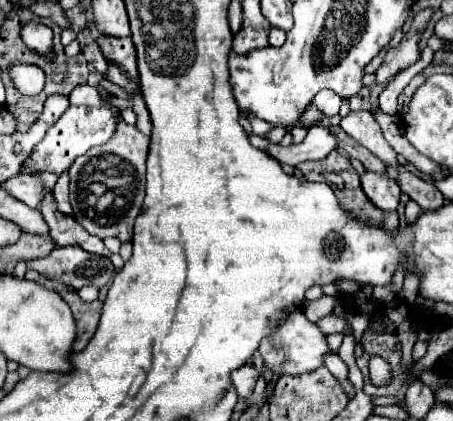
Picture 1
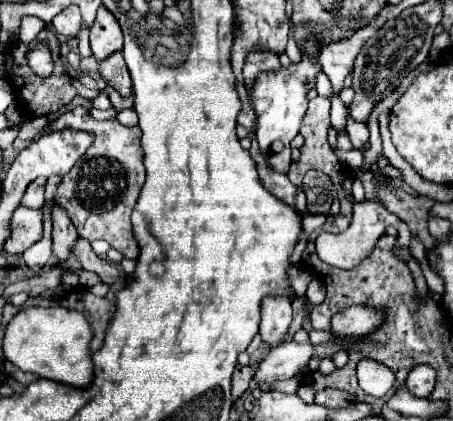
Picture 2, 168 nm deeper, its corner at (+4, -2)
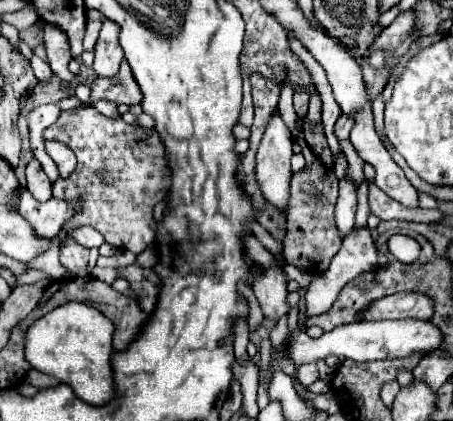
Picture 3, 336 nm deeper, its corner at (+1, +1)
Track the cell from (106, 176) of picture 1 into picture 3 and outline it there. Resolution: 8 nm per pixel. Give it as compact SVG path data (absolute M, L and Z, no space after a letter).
M80 107L72 111L62 111L58 121L50 127L44 129L44 139L60 141L66 143L78 157L78 167L68 179L58 179L52 187L52 195L56 199L64 201L80 201L82 207L74 217L70 217L62 231L70 233L80 227L94 227L100 231L106 239L106 243L118 247L118 249L128 249L134 255L142 253L150 243L154 243L156 237L156 221L152 217L154 205L160 203L166 195L168 189L168 179L166 179L166 159L164 159L164 147L158 139L158 135L152 129L136 127L124 123L122 117L106 117L98 113L94 107Z

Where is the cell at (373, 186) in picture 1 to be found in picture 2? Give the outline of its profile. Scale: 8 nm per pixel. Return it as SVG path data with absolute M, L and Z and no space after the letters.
M365 200L363 204L353 204L353 218L351 218L351 224L345 232L341 234L329 234L329 232L321 232L315 240L315 248L317 248L317 256L327 262L327 264L333 264L333 266L339 266L339 268L345 268L345 270L351 270L355 266L359 266L369 254L371 250L375 248L379 236L383 236L385 228L387 226L403 226L405 222L401 222L393 212L389 212L383 204L379 202L369 202Z

